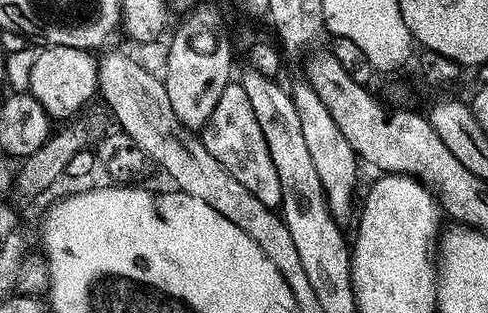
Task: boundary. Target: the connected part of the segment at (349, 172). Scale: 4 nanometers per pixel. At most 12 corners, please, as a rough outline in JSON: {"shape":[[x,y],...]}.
{"shape":[[309,82],[290,86],[328,209],[352,205],[357,155]]}

